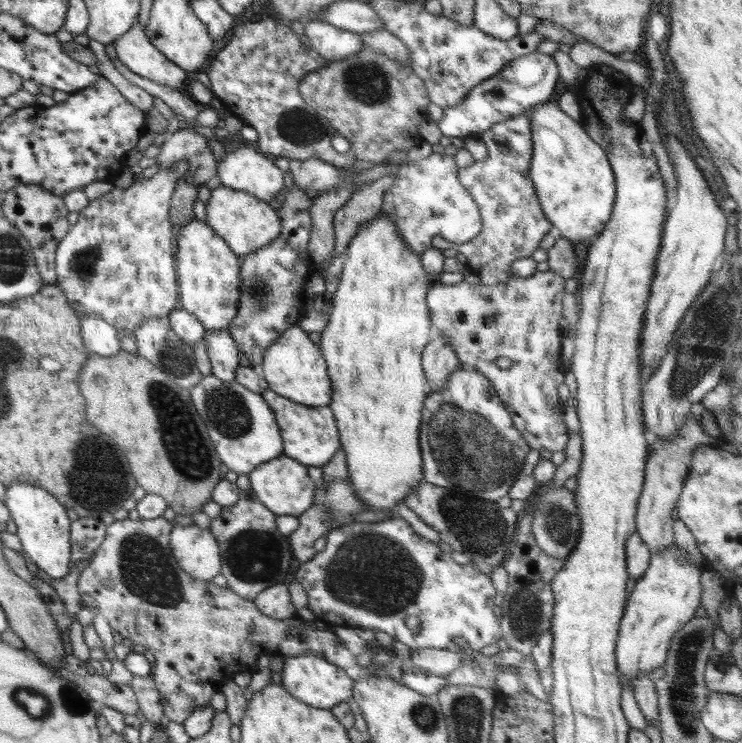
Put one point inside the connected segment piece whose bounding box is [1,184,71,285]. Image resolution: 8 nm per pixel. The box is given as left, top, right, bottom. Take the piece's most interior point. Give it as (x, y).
(41, 216)

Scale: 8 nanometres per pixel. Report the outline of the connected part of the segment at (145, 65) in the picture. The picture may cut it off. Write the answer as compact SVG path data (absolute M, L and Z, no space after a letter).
M137 21L112 45L119 61L132 72L152 82L169 86L174 90L187 90L190 75L183 68L168 60L150 41Z

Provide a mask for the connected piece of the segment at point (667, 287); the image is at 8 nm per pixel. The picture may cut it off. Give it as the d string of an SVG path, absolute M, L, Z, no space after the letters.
M670 138L667 152L676 157L674 164L678 180L678 200L670 209L662 230L662 248L651 282L643 331L641 332L641 372L653 374L667 353L668 343L675 335L685 312L711 280L714 261L725 250L726 215L714 198L700 168L686 154L684 146Z

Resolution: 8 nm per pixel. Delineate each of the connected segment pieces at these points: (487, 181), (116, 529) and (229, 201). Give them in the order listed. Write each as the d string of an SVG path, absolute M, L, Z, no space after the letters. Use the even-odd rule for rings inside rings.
M530 109L520 116L516 116L514 118L510 118L508 120L504 120L494 124L490 129L484 131L478 138L486 144L486 148L488 150L488 157L484 160L480 160L478 162L472 162L472 164L468 166L459 166L458 170L458 181L460 181L460 185L470 193L470 196L474 199L474 202L478 205L482 226L480 232L469 240L469 242L458 245L458 253L463 254L466 259L466 265L469 269L476 275L479 276L480 282L482 284L489 285L497 285L503 282L506 282L510 277L514 276L511 271L511 264L524 258L532 258L533 253L540 248L540 242L542 239L550 232L550 228L552 228L552 223L547 219L547 216L543 213L541 209L538 197L536 196L536 189L534 189L533 181L530 179L530 163L532 160L532 150L533 150L533 142L532 136L530 132Z
M158 517L155 519L123 519L119 521L114 521L112 524L107 526L106 536L101 542L101 545L98 548L98 554L95 555L95 558L90 561L90 564L80 573L77 590L80 593L80 598L83 604L83 607L86 607L87 610L92 611L92 614L100 614L108 620L108 626L115 634L119 632L120 635L125 639L132 641L132 645L144 646L149 650L156 659L156 664L154 664L154 669L151 672L152 678L156 683L156 688L160 693L160 702L163 706L163 713L167 721L176 722L178 724L183 724L183 722L192 714L192 711L195 711L197 708L203 707L204 705L210 704L210 699L214 692L219 692L222 690L223 686L227 683L228 680L234 678L235 673L243 674L253 674L258 670L256 668L256 659L260 656L267 656L277 654L279 651L279 646L282 641L286 640L288 633L290 631L308 629L321 629L324 631L331 630L333 632L333 626L327 626L329 624L320 622L309 622L303 621L298 617L291 617L286 620L277 620L268 616L265 616L260 612L260 609L254 605L253 601L242 598L238 594L234 593L228 588L220 588L210 580L198 580L193 576L190 576L187 572L184 572L184 569L179 565L179 562L174 558L170 543L169 536L171 530L173 529L173 523L168 521L166 518Z
M222 185L211 191L210 200L205 205L206 224L221 236L232 252L240 258L270 244L280 234L281 222L276 209L246 191Z

